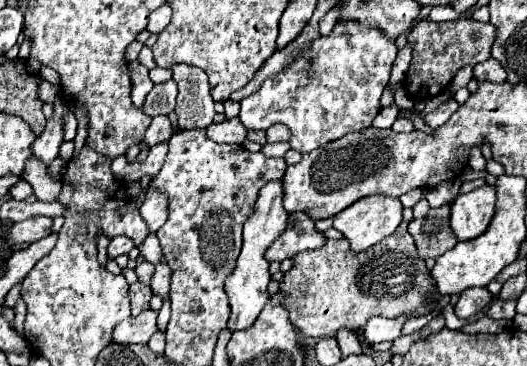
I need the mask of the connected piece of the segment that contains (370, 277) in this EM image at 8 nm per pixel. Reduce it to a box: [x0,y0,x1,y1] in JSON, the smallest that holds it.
[281,222,439,338]

